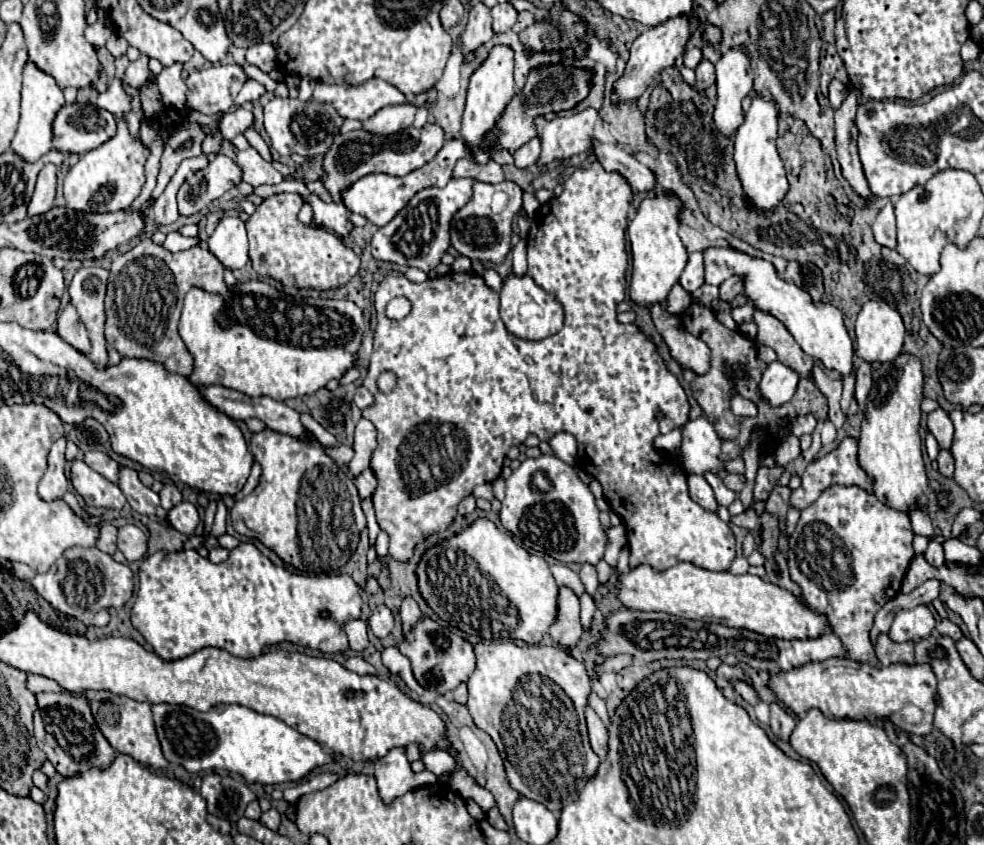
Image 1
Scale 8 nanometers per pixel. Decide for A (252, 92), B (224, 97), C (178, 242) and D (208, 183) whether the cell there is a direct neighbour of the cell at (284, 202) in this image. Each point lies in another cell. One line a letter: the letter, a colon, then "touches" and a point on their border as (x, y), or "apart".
A: apart
B: apart
C: apart
D: apart

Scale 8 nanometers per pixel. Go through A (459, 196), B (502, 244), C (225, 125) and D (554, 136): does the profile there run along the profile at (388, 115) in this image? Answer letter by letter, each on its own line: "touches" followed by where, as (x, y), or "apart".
A: apart
B: apart
C: apart
D: apart

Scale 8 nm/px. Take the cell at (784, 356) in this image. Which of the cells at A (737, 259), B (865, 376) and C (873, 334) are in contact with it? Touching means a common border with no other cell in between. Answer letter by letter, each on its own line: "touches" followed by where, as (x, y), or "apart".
A: touches (788, 331)
B: apart
C: apart

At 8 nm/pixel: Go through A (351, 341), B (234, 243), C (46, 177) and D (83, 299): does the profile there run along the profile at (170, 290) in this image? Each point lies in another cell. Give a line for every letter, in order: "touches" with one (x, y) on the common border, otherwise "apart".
A: touches (180, 316)
B: touches (215, 257)
C: apart
D: touches (105, 309)

